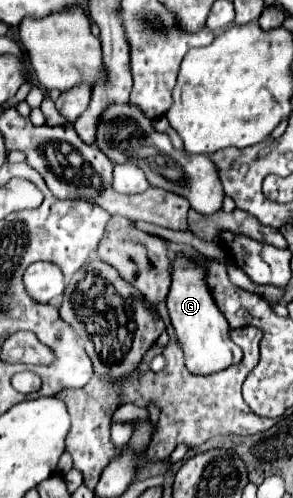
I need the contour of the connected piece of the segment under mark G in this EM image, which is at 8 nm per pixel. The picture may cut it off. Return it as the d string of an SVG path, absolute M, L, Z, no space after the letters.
M183 256L175 258L173 270L171 270L171 290L167 294L167 310L169 310L171 324L175 328L177 342L181 344L185 354L185 366L191 374L207 376L241 362L243 358L241 348L235 346L235 342L229 338L231 328L225 316L215 306L215 300L205 282L203 266L197 266L195 262Z

